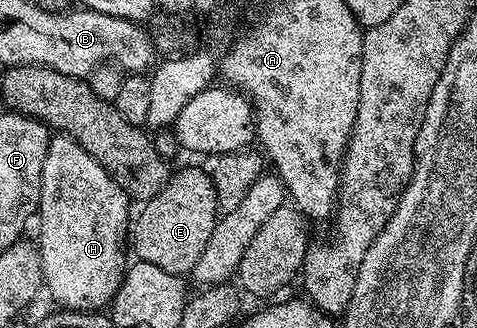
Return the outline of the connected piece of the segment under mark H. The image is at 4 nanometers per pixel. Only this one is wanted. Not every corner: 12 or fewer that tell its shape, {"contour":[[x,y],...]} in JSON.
{"contour":[[52,135],[37,247],[46,295],[99,312],[129,267],[132,201]]}

